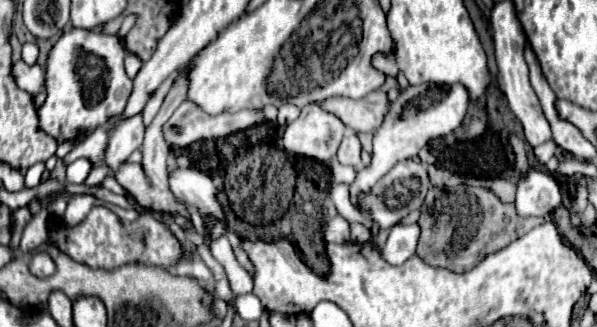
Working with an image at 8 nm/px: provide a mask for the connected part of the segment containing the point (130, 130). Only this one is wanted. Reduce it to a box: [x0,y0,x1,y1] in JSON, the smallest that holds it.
[106,112,144,172]

